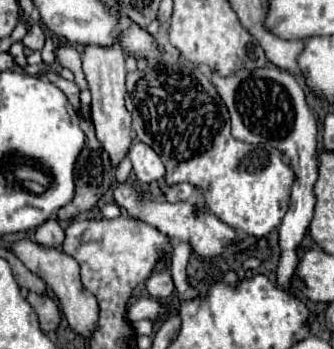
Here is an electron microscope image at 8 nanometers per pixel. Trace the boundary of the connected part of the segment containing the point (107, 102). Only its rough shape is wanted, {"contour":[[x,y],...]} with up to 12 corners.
{"contour":[[85,46],[97,138],[117,164],[131,146],[125,50]]}

